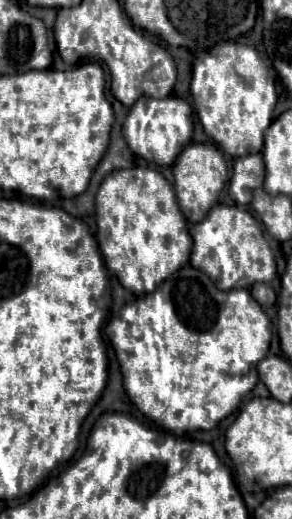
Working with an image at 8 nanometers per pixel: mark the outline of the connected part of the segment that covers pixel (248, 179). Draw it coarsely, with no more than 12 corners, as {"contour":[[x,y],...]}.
{"contour":[[239,157],[229,195],[249,205],[253,189],[263,185],[263,157]]}

